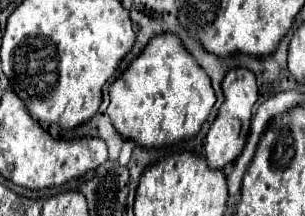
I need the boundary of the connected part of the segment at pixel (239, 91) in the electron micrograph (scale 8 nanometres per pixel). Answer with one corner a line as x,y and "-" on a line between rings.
238,67
238,69
230,69
228,75
222,81
222,91
224,91
224,103
218,111
218,117
214,119
208,135
206,135
206,143
204,143
204,151
206,151
206,161
208,167
212,169
224,169
228,163
232,163
240,151
244,149
244,143
248,139
248,131
250,131
250,119
252,119
252,107
258,99
258,87
256,87
256,77
250,69

